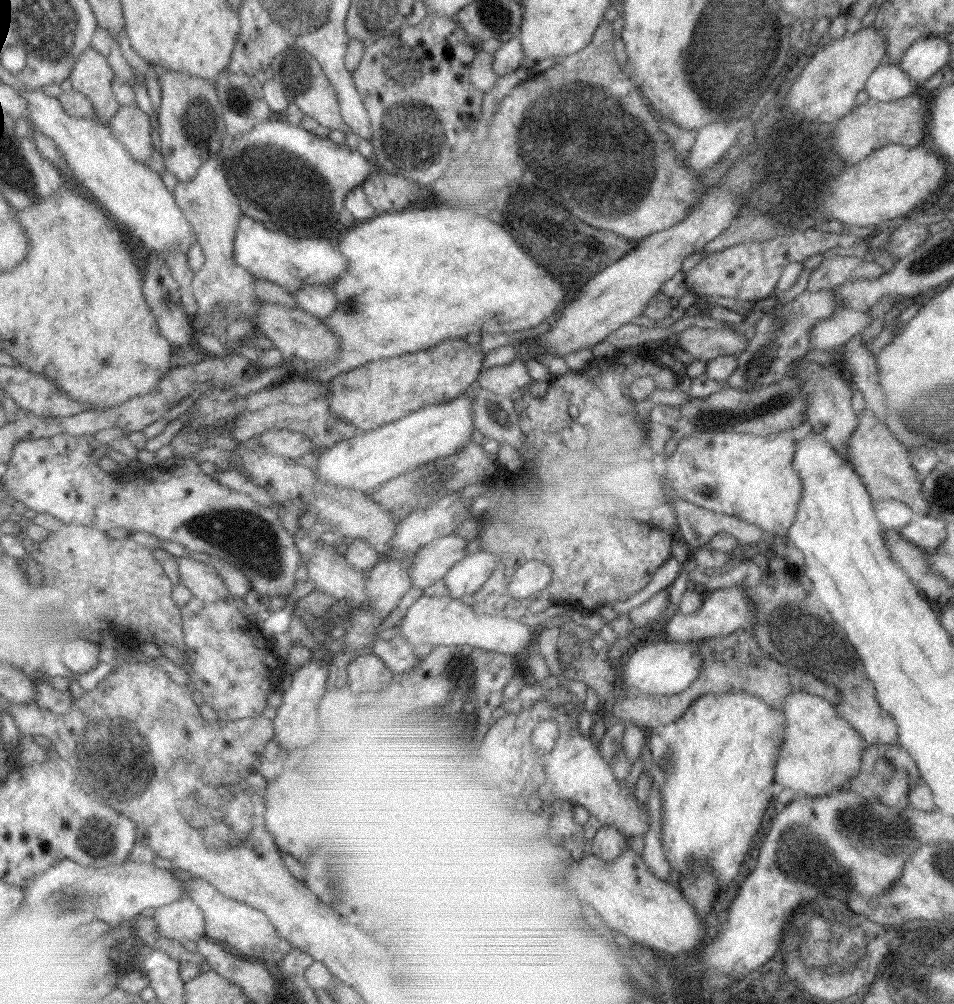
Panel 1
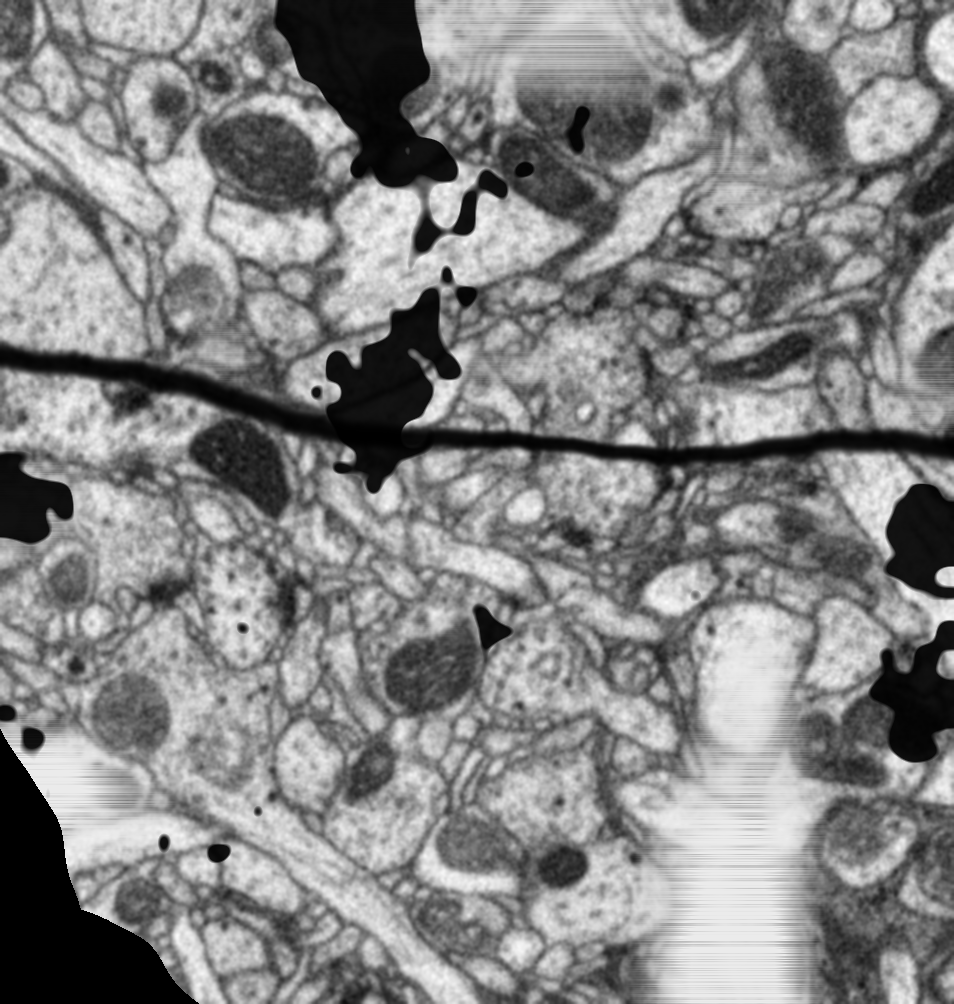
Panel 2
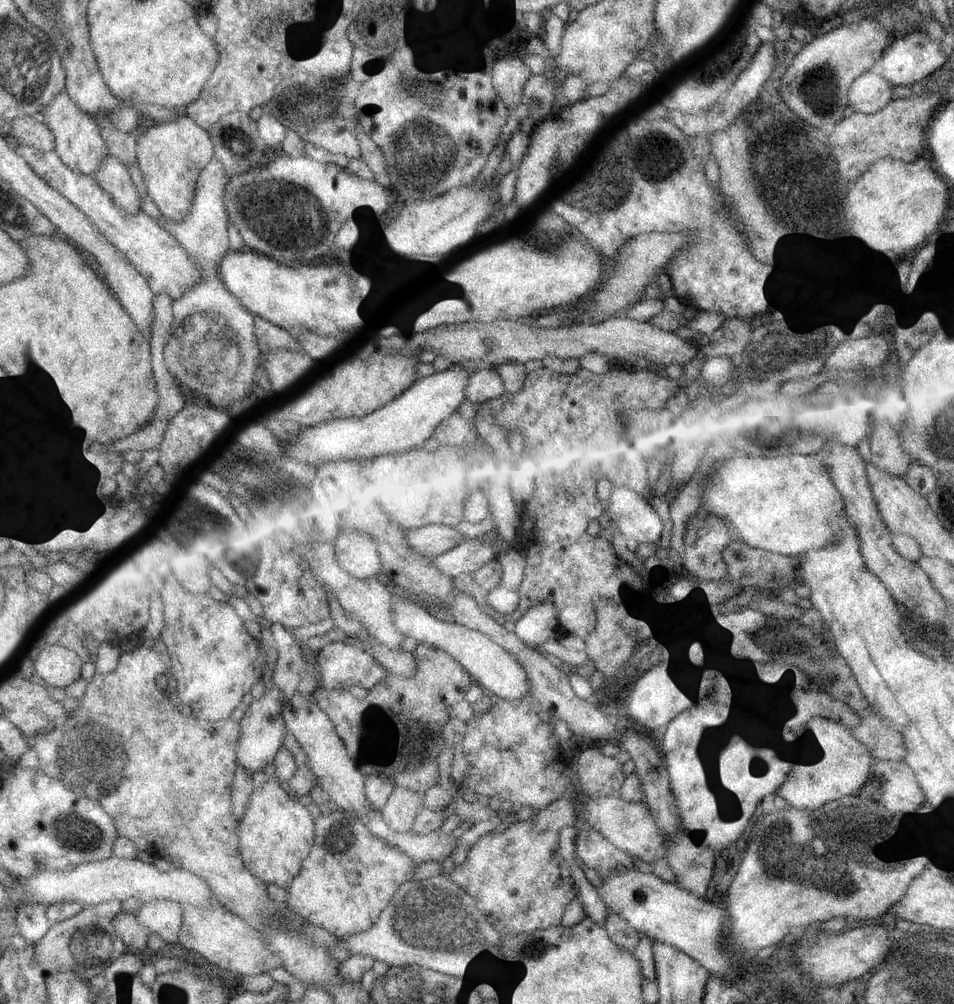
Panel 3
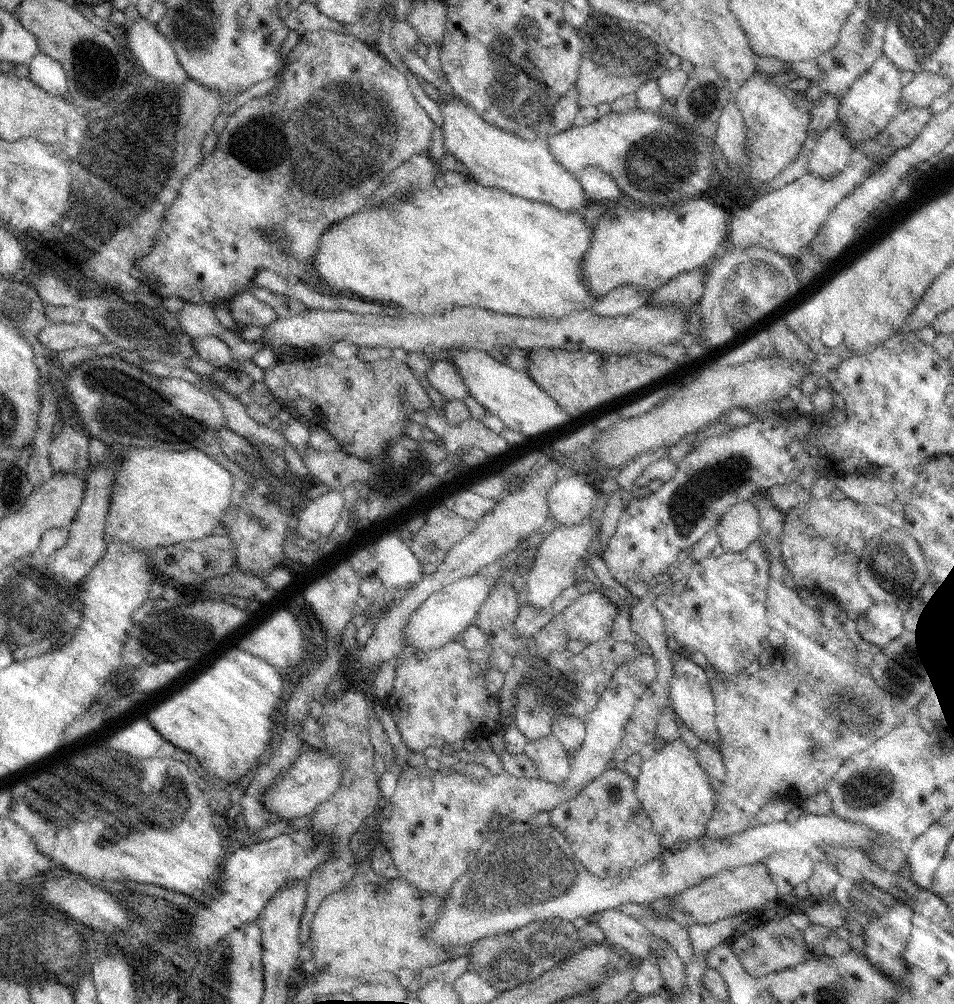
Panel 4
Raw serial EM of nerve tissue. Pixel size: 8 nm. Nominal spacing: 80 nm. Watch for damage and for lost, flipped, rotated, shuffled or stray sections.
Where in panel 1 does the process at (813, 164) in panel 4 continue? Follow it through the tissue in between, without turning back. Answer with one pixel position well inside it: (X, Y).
(132, 125)

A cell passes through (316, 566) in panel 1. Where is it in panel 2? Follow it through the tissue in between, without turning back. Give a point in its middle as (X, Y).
(342, 495)

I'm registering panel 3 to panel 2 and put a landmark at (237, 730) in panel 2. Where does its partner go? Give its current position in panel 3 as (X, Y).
(199, 783)

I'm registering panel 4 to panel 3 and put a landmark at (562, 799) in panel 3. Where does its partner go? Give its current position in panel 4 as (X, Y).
(391, 747)

